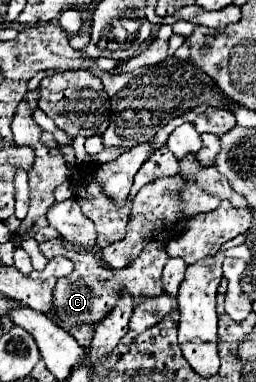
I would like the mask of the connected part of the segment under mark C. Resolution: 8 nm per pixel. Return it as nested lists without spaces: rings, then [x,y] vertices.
[[[63,238],[49,240],[49,242],[41,244],[39,248],[47,258],[65,256],[65,258],[73,260],[73,264],[75,264],[75,270],[69,276],[57,280],[55,290],[53,290],[55,308],[49,312],[51,320],[65,332],[69,332],[71,328],[77,328],[81,324],[97,326],[115,308],[115,304],[123,298],[123,294],[129,294],[135,304],[141,304],[149,298],[157,298],[163,294],[161,272],[165,266],[165,260],[167,260],[167,252],[161,244],[157,244],[157,240],[149,242],[147,248],[135,258],[135,262],[131,262],[129,266],[119,268],[119,270],[107,268],[107,264],[103,264],[91,250],[67,248]]]

